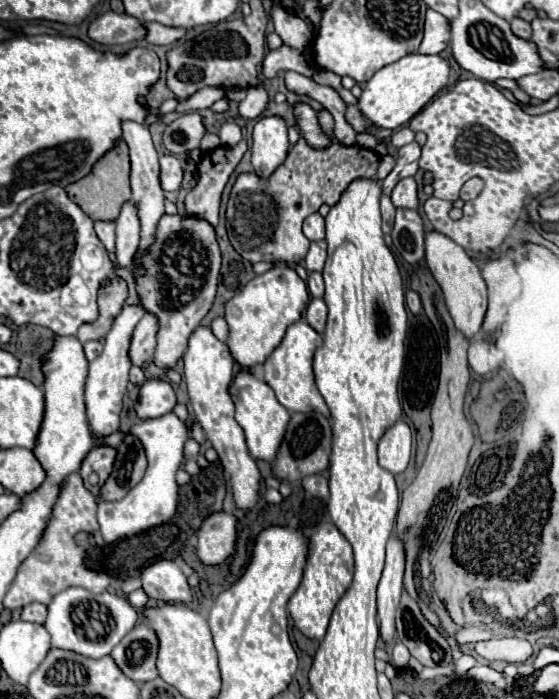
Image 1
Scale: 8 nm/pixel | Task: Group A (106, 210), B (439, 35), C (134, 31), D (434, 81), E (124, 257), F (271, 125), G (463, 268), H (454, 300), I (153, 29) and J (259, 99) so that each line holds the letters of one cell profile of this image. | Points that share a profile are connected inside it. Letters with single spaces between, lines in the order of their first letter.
A
B
C
D
E
F
G H
I
J

